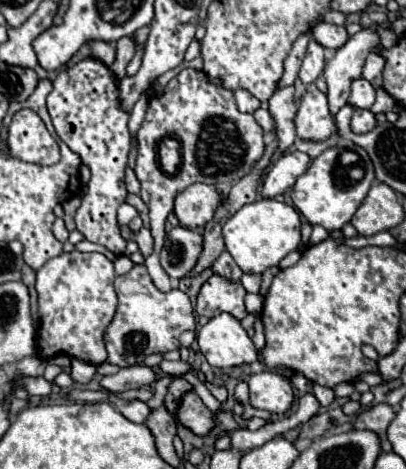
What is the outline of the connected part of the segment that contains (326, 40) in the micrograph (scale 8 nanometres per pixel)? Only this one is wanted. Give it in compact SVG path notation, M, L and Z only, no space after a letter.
M318 23L314 27L314 41L318 41L322 47L326 49L340 49L346 41L348 41L348 33L344 27L338 27L338 25L328 25L328 23Z

